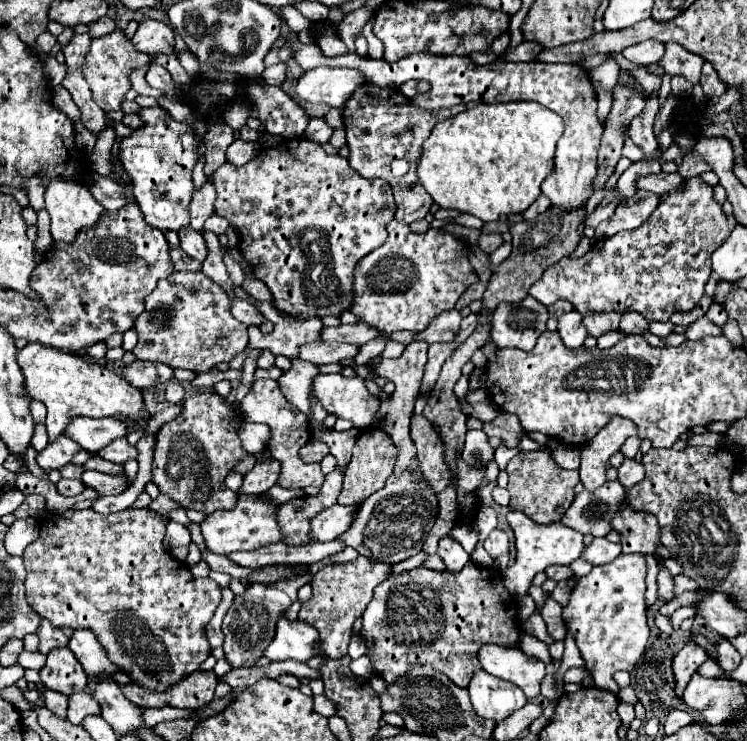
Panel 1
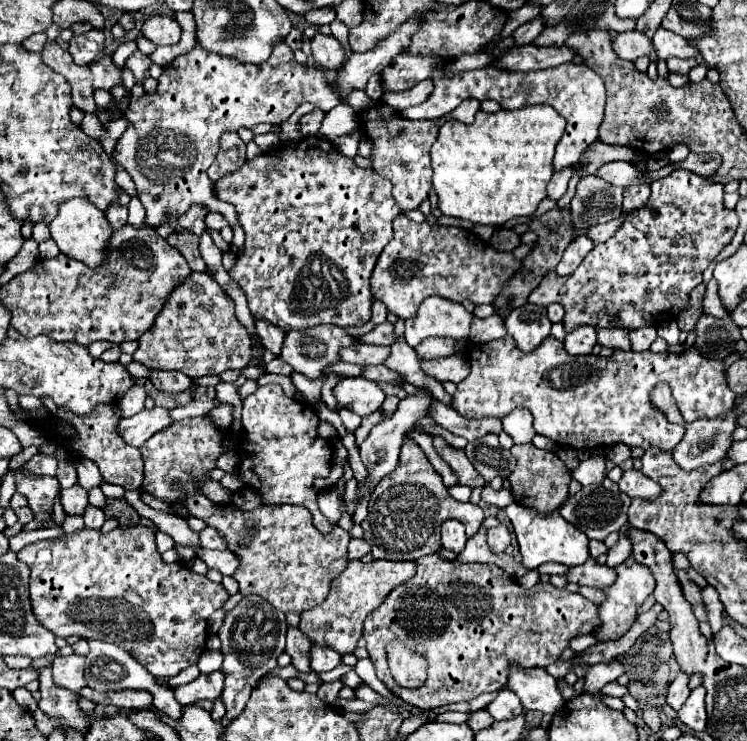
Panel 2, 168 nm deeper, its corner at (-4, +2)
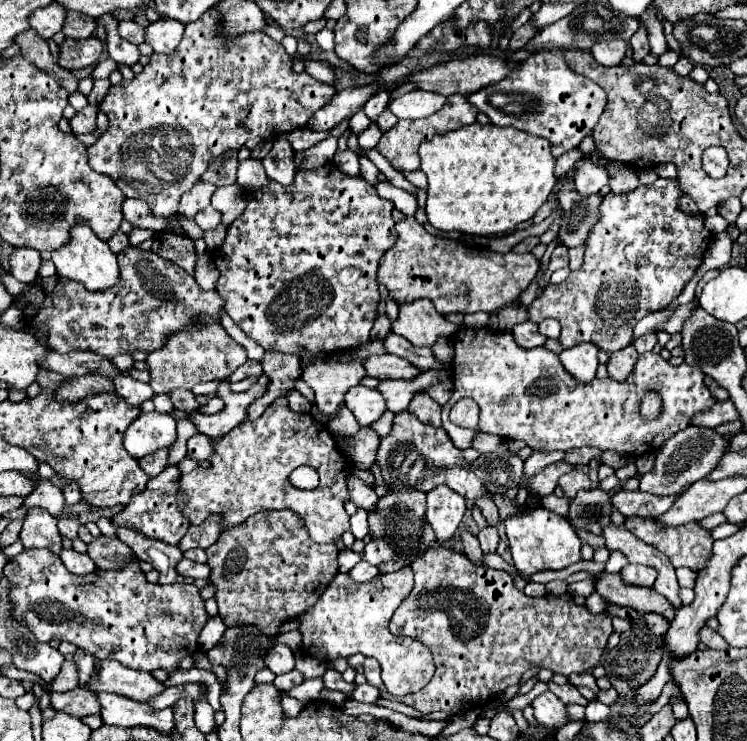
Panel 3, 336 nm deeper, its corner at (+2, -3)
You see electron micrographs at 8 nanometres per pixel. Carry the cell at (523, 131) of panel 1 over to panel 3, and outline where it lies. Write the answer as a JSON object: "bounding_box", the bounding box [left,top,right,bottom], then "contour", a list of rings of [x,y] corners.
{"bounding_box":[420,124,556,236],"contour":[[[470,124],[454,132],[436,134],[430,142],[420,146],[420,170],[428,176],[428,222],[442,232],[464,232],[476,236],[492,236],[514,230],[520,222],[530,220],[544,204],[556,186],[554,176],[556,158],[550,154],[546,138],[538,138],[516,128],[498,128],[494,124]]]}

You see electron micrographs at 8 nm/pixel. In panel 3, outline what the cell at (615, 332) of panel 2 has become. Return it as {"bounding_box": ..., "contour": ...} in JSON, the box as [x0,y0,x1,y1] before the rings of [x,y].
{"bounding_box":[608,344,638,382],"contour":[[[632,344],[622,348],[620,352],[610,354],[610,362],[608,362],[610,378],[616,380],[616,382],[624,382],[630,376],[636,360],[638,360],[638,352],[636,352],[636,348]]]}

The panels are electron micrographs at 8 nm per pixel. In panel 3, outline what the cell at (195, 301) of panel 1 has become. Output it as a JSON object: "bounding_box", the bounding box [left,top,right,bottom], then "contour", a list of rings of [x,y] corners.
{"bounding_box":[148,324,246,394],"contour":[[[210,324],[204,328],[188,326],[184,332],[172,334],[164,348],[148,354],[148,372],[152,376],[150,386],[156,394],[170,394],[176,388],[190,390],[198,382],[228,378],[244,362],[246,350],[236,344],[220,324]]]}

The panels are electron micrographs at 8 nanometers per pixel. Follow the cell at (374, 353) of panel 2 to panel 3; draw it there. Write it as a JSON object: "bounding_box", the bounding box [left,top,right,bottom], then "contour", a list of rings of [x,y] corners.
{"bounding_box":[364,354,420,380],"contour":[[[382,354],[382,356],[370,356],[364,364],[366,374],[378,380],[394,380],[394,378],[402,378],[402,380],[414,380],[420,370],[416,366],[412,366],[408,360],[400,358],[400,356],[392,356],[392,354]]]}

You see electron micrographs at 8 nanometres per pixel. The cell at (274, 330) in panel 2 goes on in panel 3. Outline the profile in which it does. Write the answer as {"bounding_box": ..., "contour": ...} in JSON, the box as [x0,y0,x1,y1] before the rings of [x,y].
{"bounding_box":[248,352,302,420],"contour":[[[266,352],[262,360],[262,368],[266,376],[270,378],[270,386],[266,394],[248,408],[248,420],[256,420],[262,416],[264,408],[272,404],[272,400],[286,396],[288,392],[294,390],[294,380],[302,376],[302,360],[300,356],[292,354],[280,354],[280,352]]]}

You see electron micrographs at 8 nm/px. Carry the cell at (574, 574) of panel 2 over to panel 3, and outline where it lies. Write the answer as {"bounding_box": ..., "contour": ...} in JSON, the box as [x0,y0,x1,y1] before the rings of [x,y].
{"bounding_box":[596,574,676,622],"contour":[[[598,574],[596,592],[612,604],[632,608],[640,614],[656,612],[668,622],[672,622],[676,614],[676,608],[672,608],[670,600],[664,600],[664,596],[660,596],[654,588],[636,588],[632,584],[624,584],[624,580],[620,580],[620,574]]]}

